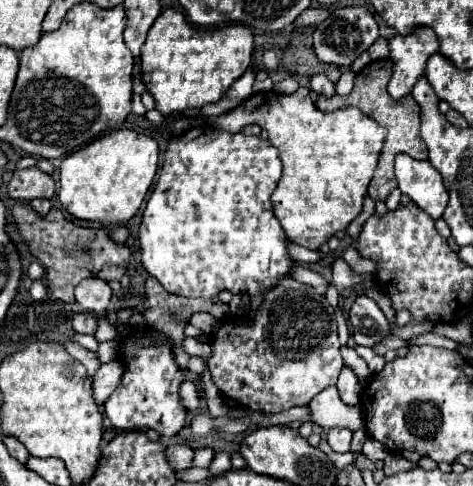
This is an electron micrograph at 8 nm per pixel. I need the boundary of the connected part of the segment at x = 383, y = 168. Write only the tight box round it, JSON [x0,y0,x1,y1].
[317,59,427,201]

